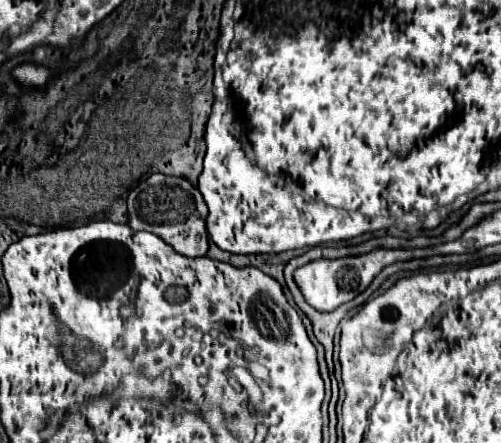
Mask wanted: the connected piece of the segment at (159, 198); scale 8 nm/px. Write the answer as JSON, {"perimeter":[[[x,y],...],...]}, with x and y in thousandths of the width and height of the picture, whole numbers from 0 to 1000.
{"perimeter":[[[299,395],[291,409],[283,409],[275,422],[267,422],[255,440],[255,512],[263,521],[295,521],[315,535],[323,535],[351,571],[367,580],[403,580],[415,567],[415,526],[411,526],[411,463],[403,454],[403,440],[391,422],[383,422],[363,400],[335,400],[335,395]]]}

